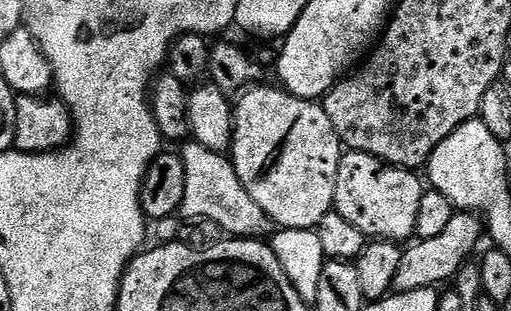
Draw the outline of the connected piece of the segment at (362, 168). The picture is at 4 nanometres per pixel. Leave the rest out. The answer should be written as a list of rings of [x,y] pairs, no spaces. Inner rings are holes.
[[[348,150],[340,159],[338,180],[336,181],[335,213],[340,214],[342,220],[354,224],[354,228],[358,228],[358,232],[362,232],[365,239],[403,243],[403,238],[411,239],[416,233],[418,210],[422,204],[422,196],[426,192],[425,183],[422,178],[422,183],[420,183],[420,178],[416,174],[419,173],[402,166],[389,166],[366,152]]]

